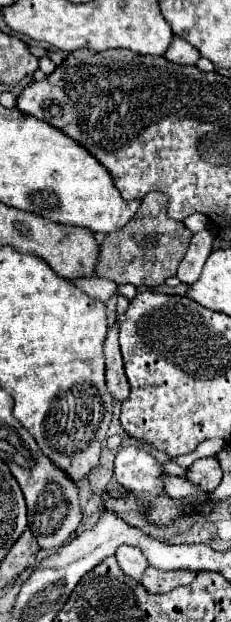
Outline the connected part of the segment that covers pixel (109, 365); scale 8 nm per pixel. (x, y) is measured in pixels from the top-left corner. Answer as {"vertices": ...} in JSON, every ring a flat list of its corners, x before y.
{"vertices":[[118,320,106,334,106,344,104,344,104,356,106,356,106,386,108,392,114,400,124,400,130,394,130,386,124,374,122,366,122,356,120,356,120,346,118,346]]}

